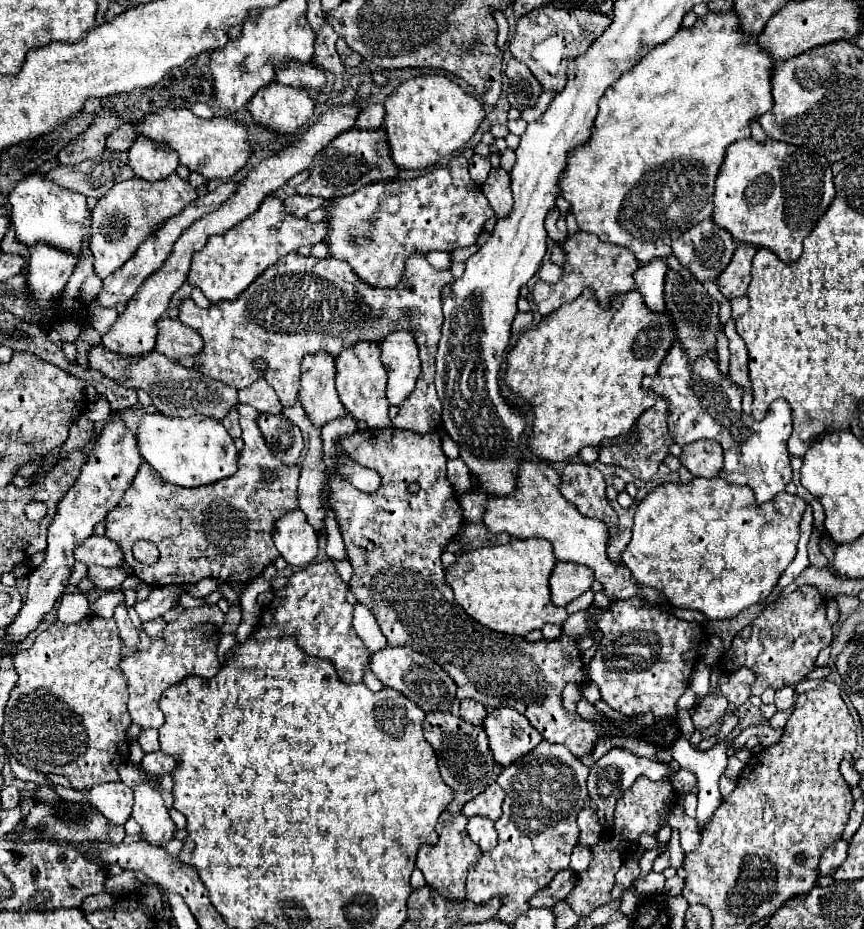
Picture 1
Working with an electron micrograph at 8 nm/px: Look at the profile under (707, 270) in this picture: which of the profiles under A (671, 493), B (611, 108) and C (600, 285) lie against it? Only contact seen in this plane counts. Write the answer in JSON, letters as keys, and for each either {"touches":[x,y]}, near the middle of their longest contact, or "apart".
{"A":"apart","B":{"touches":[685,231]},"C":"apart"}

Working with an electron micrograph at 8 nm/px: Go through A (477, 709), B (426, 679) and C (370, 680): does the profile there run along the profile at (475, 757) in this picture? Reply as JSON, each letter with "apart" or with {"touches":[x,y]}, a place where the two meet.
{"A":{"touches":[468,722]},"B":{"touches":[438,711]},"C":"apart"}

